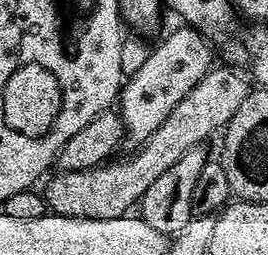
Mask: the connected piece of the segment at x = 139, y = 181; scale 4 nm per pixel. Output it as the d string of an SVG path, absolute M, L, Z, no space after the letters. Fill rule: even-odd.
M221 66L207 71L204 78L187 93L184 101L180 101L180 105L176 105L176 109L168 113L164 125L160 125L160 129L156 129L156 133L152 133L152 137L148 137L148 141L144 141L135 150L138 151L135 155L130 155L127 159L115 158L83 171L59 170L54 173L56 175L51 174L45 180L44 198L47 208L56 215L89 219L111 219L133 212L148 185L152 185L152 181L156 181L160 173L166 172L171 165L176 165L176 161L180 161L180 157L184 157L188 149L205 144L205 139L213 131L221 132L236 109L244 105L246 96L252 90L247 76L242 76L238 72L241 70L233 66Z

